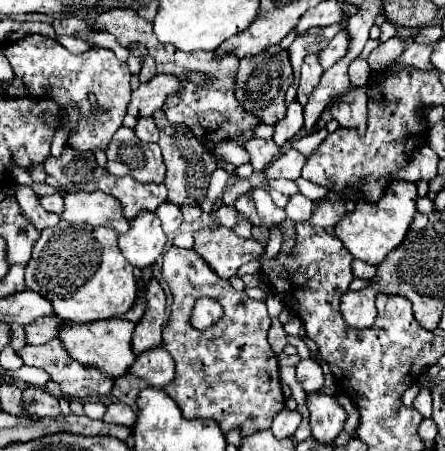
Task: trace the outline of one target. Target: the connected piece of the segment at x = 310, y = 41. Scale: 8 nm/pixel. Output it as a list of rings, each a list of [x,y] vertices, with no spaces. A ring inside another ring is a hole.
[[[335,23],[331,27],[321,27],[321,29],[309,29],[303,35],[297,36],[297,39],[289,45],[287,53],[289,53],[289,61],[291,61],[291,67],[293,67],[293,73],[297,77],[301,65],[303,65],[303,59],[311,53],[319,53],[321,49],[327,47],[327,43],[343,29],[341,23]]]

